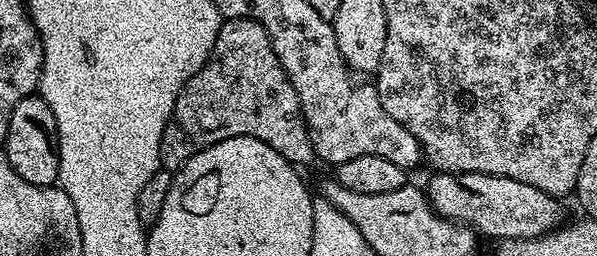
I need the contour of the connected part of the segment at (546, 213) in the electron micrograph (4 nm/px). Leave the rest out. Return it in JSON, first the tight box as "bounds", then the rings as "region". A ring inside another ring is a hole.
{"bounds":[428,172,563,240],"region":[[[438,172],[430,182],[428,197],[430,207],[443,218],[452,222],[460,222],[464,226],[473,228],[479,235],[487,234],[490,240],[499,238],[535,238],[544,236],[551,230],[563,225],[562,206],[557,197],[540,188],[532,188],[532,184],[524,184],[520,180],[512,180],[508,176],[495,174],[447,174]]]}

